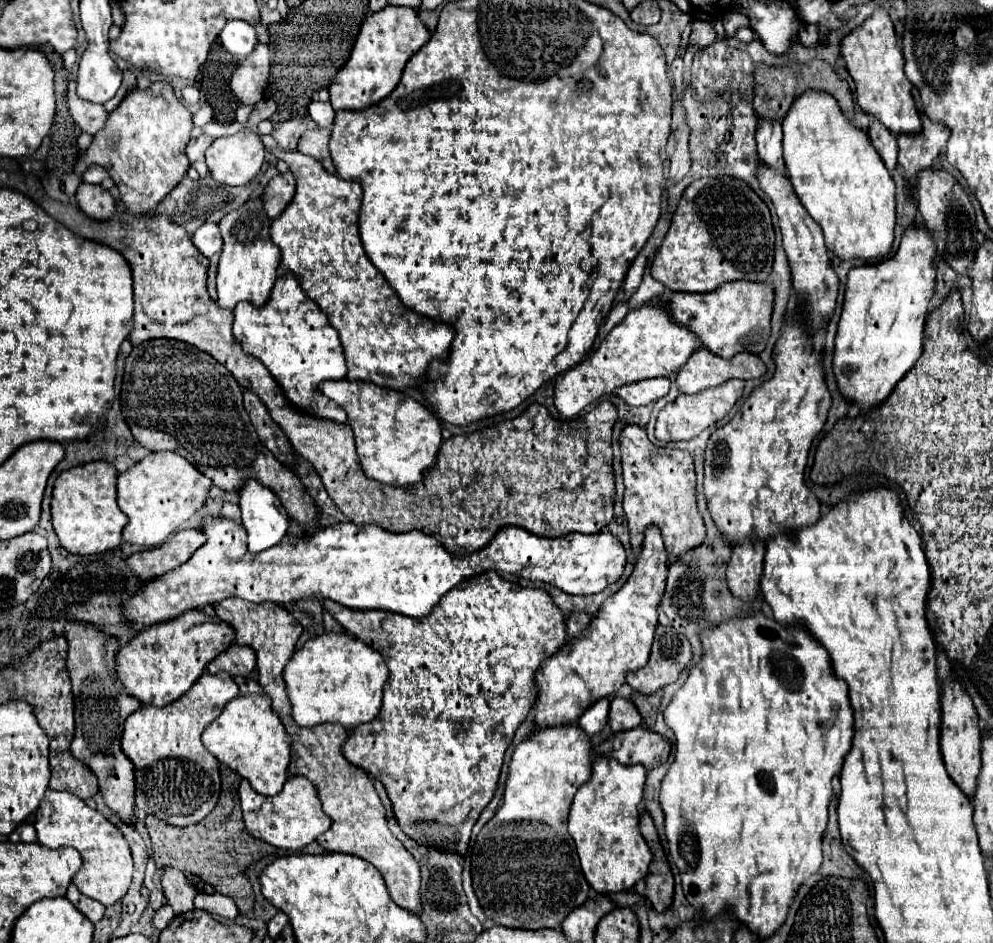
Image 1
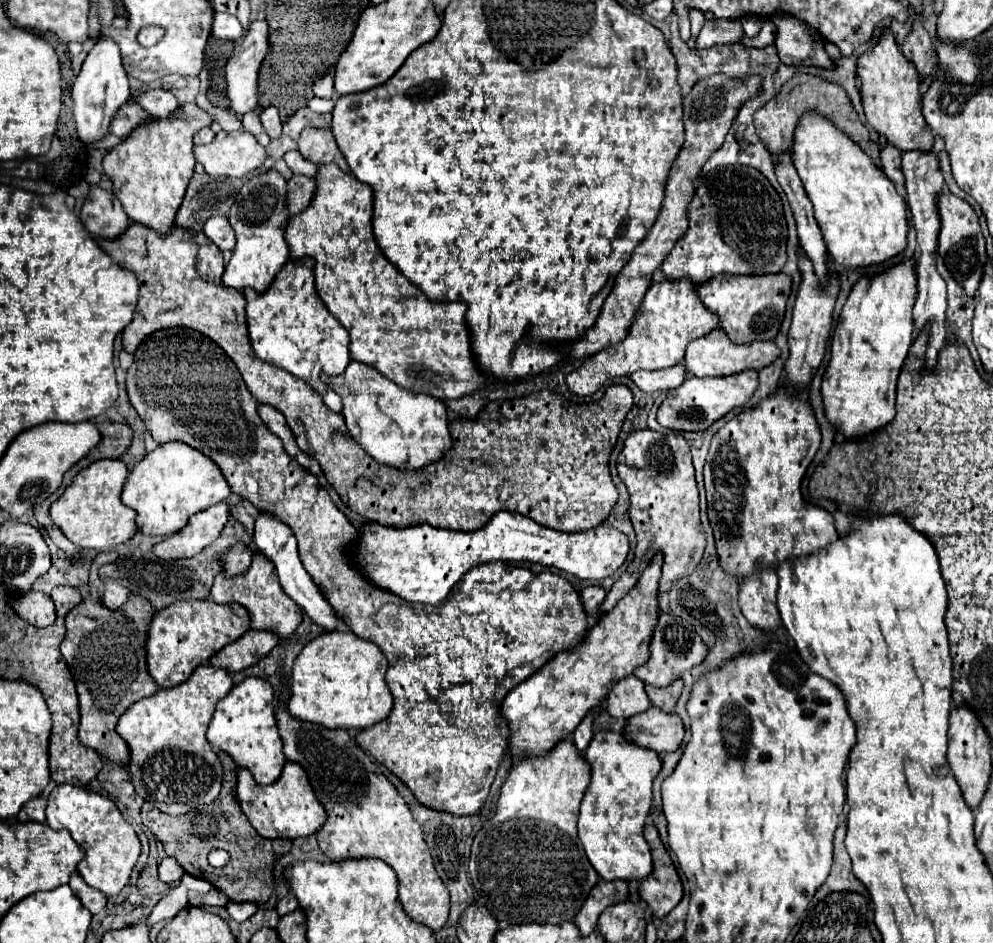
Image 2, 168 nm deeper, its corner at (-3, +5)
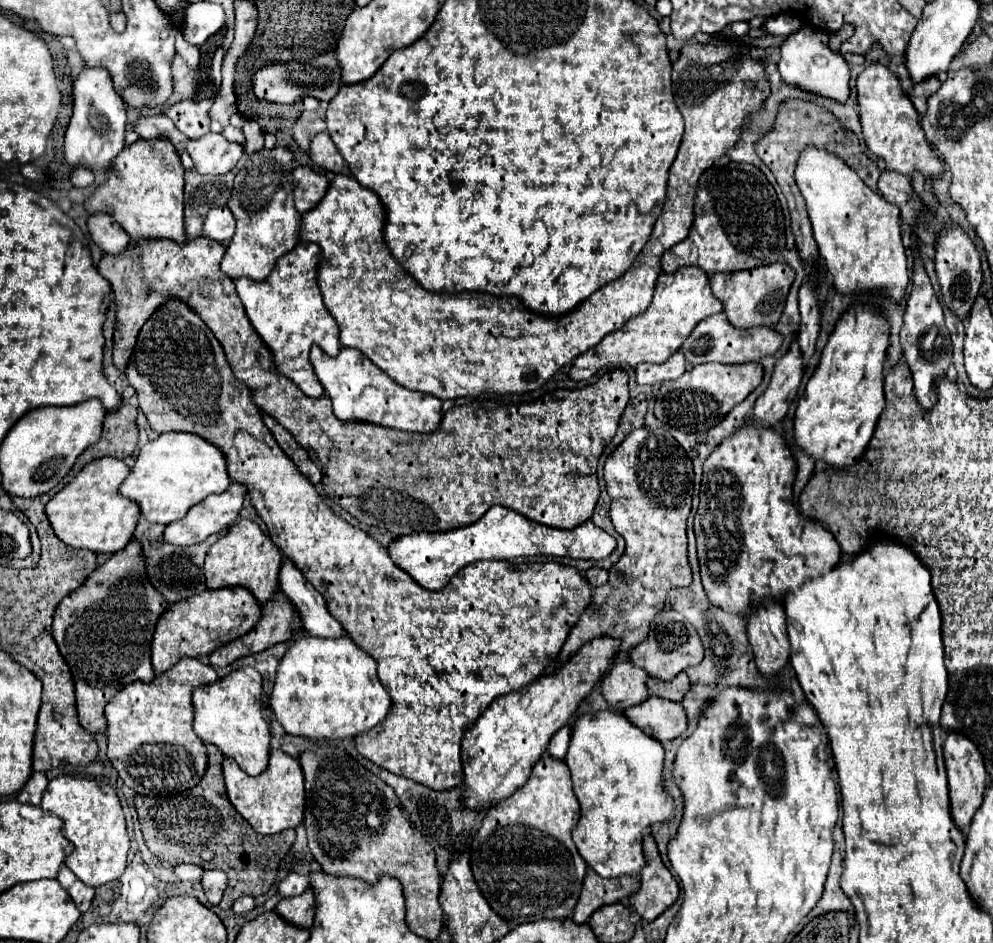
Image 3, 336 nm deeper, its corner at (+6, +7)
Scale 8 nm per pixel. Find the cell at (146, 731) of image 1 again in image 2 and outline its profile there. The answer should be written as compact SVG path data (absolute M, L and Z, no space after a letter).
M210 664L198 666L192 676L174 688L160 688L156 694L132 704L116 724L116 732L130 748L128 772L136 794L158 810L182 816L210 804L220 794L222 764L206 742L206 728L214 706L234 686L230 674Z

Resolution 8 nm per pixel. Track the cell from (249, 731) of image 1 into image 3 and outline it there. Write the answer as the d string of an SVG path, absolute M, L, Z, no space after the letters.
M241 668L213 684L193 692L195 734L209 744L215 744L227 758L233 758L249 776L259 776L269 766L269 724L261 712L261 674L255 668Z

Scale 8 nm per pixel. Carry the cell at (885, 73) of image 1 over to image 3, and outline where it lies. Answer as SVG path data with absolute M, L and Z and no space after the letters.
M873 62L859 74L855 86L865 144L877 158L885 160L885 168L907 176L915 170L919 170L927 178L941 176L943 162L925 140L925 134L919 124L919 114L909 96L903 92L899 78L881 62Z

